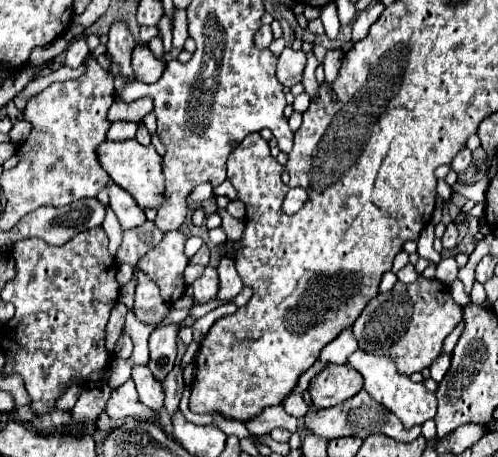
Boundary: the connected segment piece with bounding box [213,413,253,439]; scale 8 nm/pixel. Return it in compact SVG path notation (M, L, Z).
M214 413L213 416L216 420L216 422L214 422L214 425L219 427L219 429L221 429L227 436L235 435L239 437L239 439L250 438L253 436L251 433L249 433L242 422L227 419L218 413Z

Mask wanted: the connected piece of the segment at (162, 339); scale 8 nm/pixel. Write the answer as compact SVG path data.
M185 319L181 323L169 323L169 325L161 325L157 327L151 337L149 337L149 351L151 351L151 359L149 359L149 369L155 373L155 377L159 381L165 379L165 375L173 369L175 365L175 357L177 357L177 335L181 327L191 325L193 319Z

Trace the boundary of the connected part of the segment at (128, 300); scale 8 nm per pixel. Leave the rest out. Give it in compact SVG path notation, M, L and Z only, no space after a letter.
M133 277L123 289L121 289L121 295L119 295L119 301L123 301L129 309L133 307L133 297L135 297L135 281L137 277Z

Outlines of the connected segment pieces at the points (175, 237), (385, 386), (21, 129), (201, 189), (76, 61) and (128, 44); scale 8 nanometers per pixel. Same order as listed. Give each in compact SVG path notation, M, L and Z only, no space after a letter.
M181 231L167 233L159 245L155 245L139 263L143 271L159 289L165 303L173 303L185 293L183 271L189 265L187 255L183 253L187 237Z
M357 349L349 361L347 361L355 371L359 371L365 379L363 389L381 405L385 405L391 413L395 413L399 417L399 421L403 423L405 429L411 429L415 425L423 425L425 421L433 419L437 413L437 399L433 393L429 393L423 383L413 383L409 377L399 375L395 369L395 361L387 359L387 357L371 357L367 353L363 353L361 349Z
M19 121L19 123L15 123L15 125L13 125L13 129L9 131L11 143L13 143L13 145L21 145L21 143L27 139L29 129L31 129L31 125L29 125L27 121Z
M197 185L193 189L193 193L187 197L187 211L195 211L197 207L201 207L211 197L213 197L213 187L211 185Z
M77 37L71 45L69 45L69 49L67 49L67 59L65 59L65 65L69 65L69 67L79 67L83 61L85 61L85 57L89 55L89 47L87 47L87 43L85 43L85 37Z
M117 19L111 29L109 29L109 43L107 43L107 53L113 59L113 69L111 73L123 73L125 77L133 79L133 69L131 69L131 49L135 47L135 39L129 31L129 25L121 19Z

